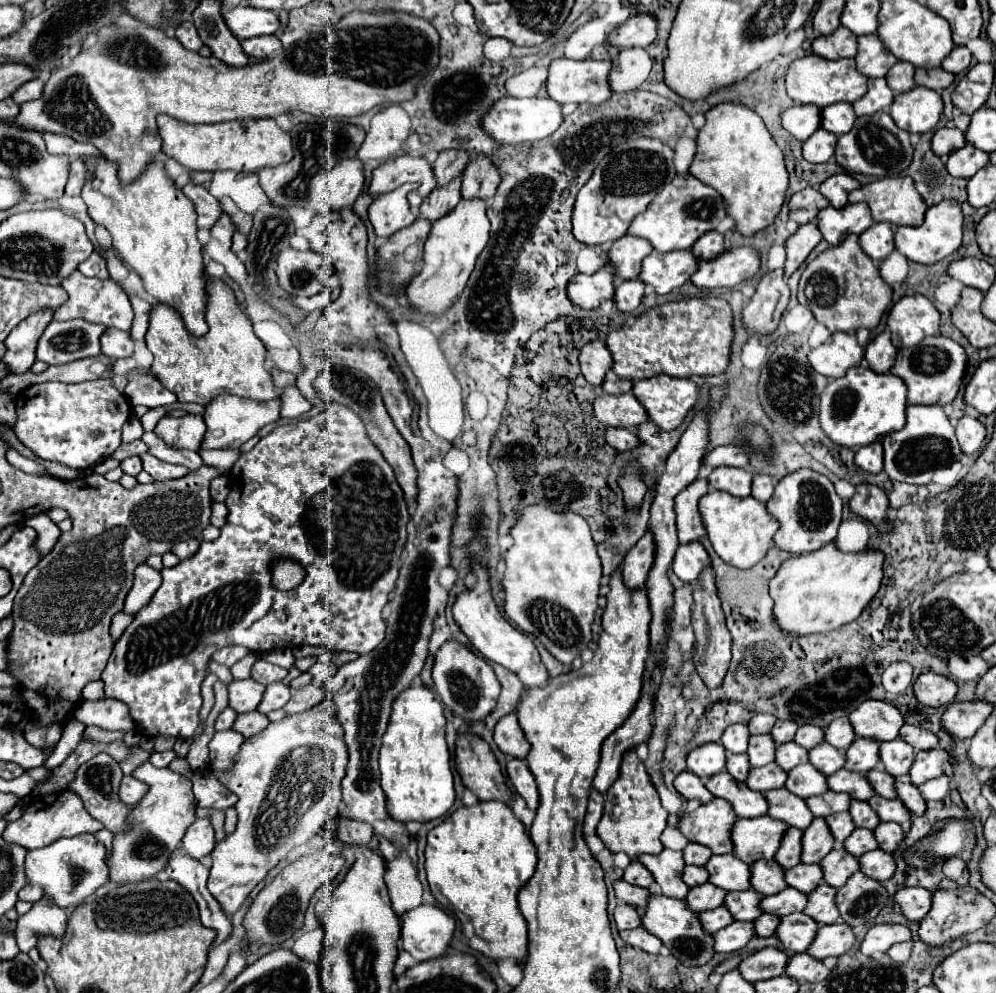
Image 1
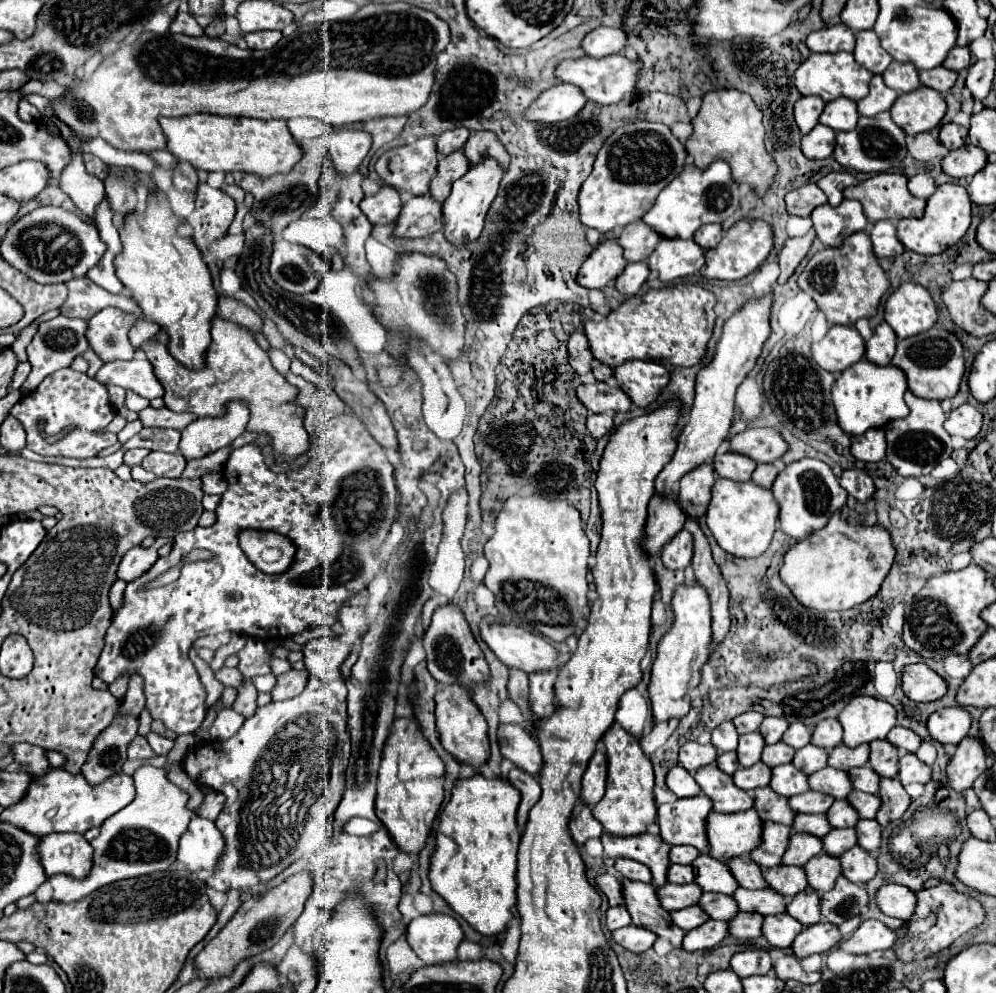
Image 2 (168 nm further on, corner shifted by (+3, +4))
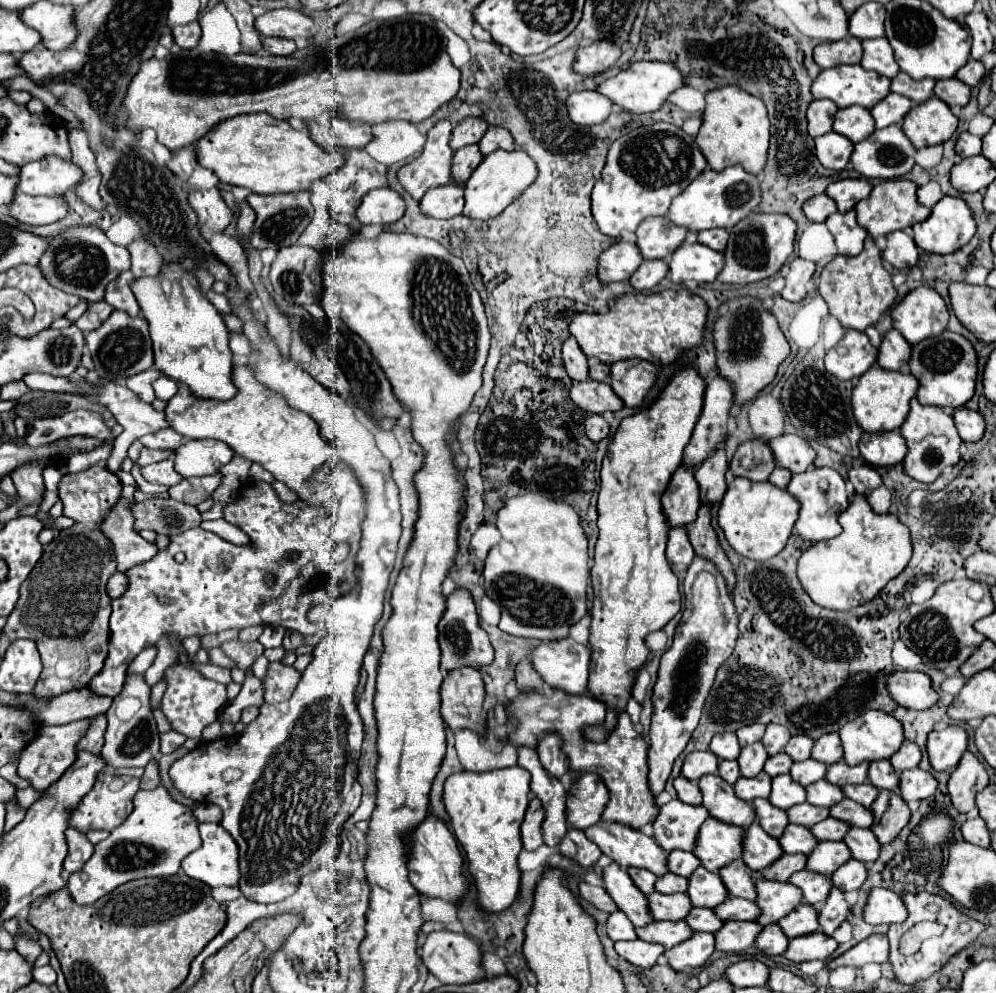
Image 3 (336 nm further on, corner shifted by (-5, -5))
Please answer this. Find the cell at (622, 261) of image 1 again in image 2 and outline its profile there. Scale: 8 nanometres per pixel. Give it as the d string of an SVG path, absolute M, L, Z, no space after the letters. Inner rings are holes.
M636 221L624 227L622 235L618 237L618 245L624 249L624 259L628 263L638 263L650 257L660 239L662 237L652 227L642 221Z

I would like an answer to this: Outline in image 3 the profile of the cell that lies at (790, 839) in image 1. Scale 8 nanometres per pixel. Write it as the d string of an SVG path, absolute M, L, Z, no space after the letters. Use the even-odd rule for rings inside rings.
M752 822L748 828L744 828L742 838L742 860L748 864L750 870L762 870L770 866L774 860L782 856L782 848L776 838L764 834L756 822Z

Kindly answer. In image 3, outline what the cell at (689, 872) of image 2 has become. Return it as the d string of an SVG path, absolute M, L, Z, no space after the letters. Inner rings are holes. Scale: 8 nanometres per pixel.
M666 872L656 880L656 892L660 894L674 894L674 892L686 892L686 890L688 890L688 880L672 872Z

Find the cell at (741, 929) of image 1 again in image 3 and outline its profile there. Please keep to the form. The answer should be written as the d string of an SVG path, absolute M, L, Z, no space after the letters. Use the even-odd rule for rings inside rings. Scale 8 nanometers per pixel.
M694 932L692 938L666 950L664 956L668 958L668 964L676 972L682 972L688 968L704 966L712 952L714 952L714 936L708 932Z

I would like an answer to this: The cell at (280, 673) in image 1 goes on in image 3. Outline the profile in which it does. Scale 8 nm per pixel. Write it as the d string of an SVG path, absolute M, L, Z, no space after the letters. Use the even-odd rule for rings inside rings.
M234 638L232 642L224 642L222 646L224 654L228 654L228 658L232 658L236 662L236 666L244 672L248 672L256 660L258 654L264 652L264 646L260 642L240 642L238 638Z

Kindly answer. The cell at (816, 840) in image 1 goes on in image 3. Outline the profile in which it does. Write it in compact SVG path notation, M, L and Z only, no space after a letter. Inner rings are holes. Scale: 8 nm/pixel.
M784 854L784 856L780 856L780 860L772 862L772 866L768 866L768 870L756 872L756 876L784 882L784 880L788 880L794 872L804 870L804 866L806 866L806 856L804 856L804 854Z

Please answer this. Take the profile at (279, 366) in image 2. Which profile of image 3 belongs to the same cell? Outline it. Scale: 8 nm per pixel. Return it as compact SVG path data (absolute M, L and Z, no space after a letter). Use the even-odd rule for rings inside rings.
M230 334L230 350L234 352L234 362L244 362L252 354L252 346L244 334Z

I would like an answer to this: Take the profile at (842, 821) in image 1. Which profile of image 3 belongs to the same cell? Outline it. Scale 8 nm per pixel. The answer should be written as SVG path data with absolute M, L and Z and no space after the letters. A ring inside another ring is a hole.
M788 824L778 842L780 842L780 848L786 850L786 854L806 854L806 856L818 844L818 840L812 836L808 828L796 826L796 824Z

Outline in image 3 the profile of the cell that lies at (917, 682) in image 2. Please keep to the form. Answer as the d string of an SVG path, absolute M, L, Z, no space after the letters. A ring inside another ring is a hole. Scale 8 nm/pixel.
M894 672L888 676L886 686L892 700L910 710L924 710L938 702L930 676L924 672Z

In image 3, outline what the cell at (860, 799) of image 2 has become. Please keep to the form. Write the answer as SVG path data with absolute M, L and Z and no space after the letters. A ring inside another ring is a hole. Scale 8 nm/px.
M844 798L836 806L832 806L830 816L846 822L848 826L856 826L856 828L870 828L874 822L872 812L868 808L860 806L858 802L852 802L848 798Z

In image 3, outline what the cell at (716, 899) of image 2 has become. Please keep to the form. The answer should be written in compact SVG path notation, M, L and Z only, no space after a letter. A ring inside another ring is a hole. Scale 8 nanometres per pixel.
M694 908L684 920L694 932L716 932L722 926L722 920L716 918L716 914L708 908Z

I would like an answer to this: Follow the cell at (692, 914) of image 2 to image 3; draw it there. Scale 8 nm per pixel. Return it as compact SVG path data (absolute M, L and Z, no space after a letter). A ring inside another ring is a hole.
M678 920L678 922L650 922L648 926L636 928L636 934L640 940L662 944L668 950L690 938L692 930L686 926L684 920Z

